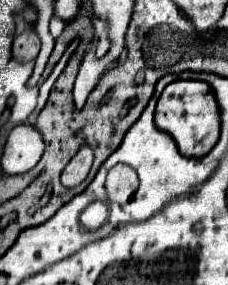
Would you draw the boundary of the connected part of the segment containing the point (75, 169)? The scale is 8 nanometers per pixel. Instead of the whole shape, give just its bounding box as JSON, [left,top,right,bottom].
[61,144,93,188]

